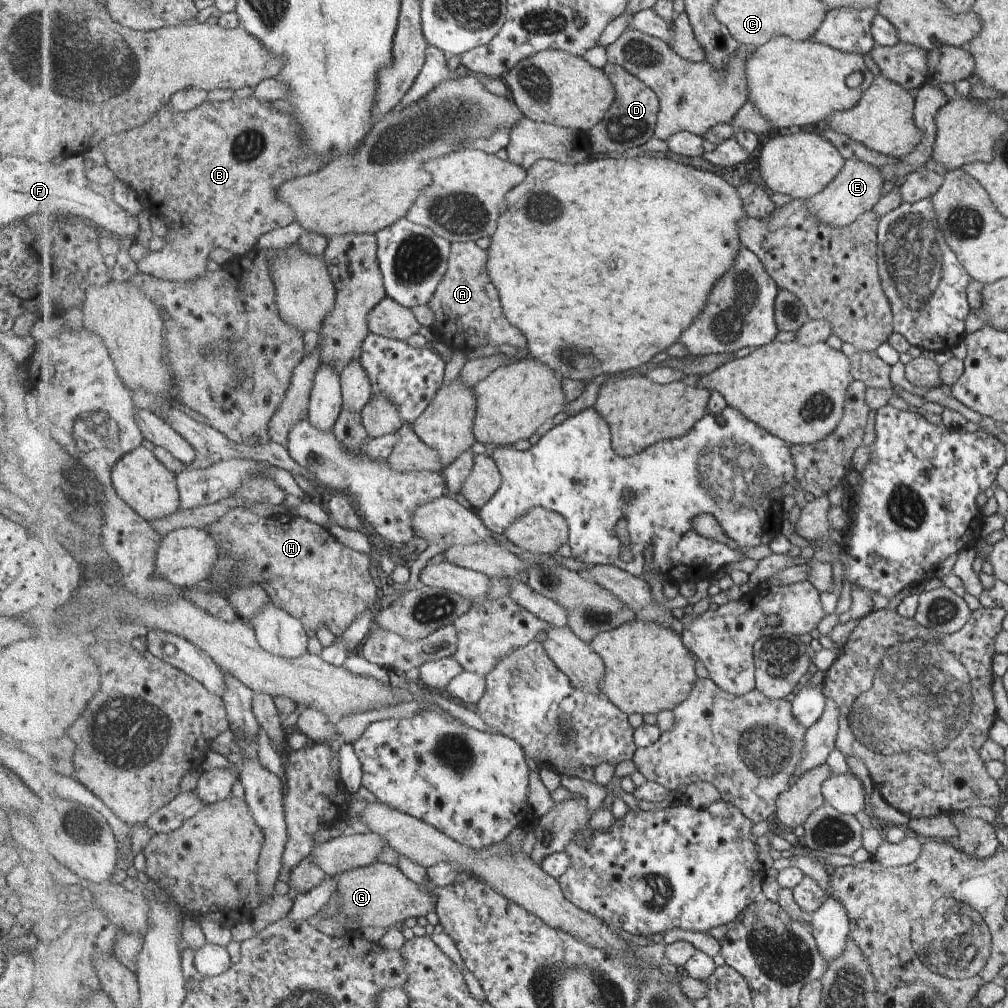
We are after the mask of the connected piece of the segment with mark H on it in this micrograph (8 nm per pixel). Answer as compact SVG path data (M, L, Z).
M237 507L221 516L216 522L203 526L201 530L207 530L211 534L220 552L211 568L211 576L205 584L211 585L228 598L231 596L231 590L242 585L251 586L251 583L255 583L261 586L275 606L284 602L293 604L293 617L305 626L309 637L317 636L319 628L323 626L327 626L335 637L343 636L347 628L381 598L380 588L377 588L376 581L373 580L375 576L369 554L343 546L327 529L301 516L286 512L261 518L252 514L248 508Z

